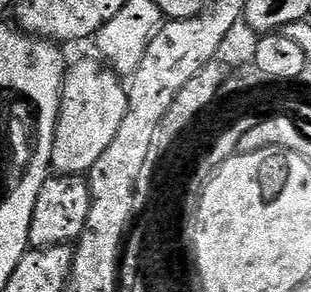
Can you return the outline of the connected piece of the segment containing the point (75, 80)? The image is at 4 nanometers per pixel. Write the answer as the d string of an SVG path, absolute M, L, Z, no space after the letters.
M97 57L71 61L62 79L62 107L58 110L58 123L54 129L54 147L50 165L54 174L89 175L90 169L104 156L108 144L116 140L120 124L128 112L127 87L120 83L105 62Z

